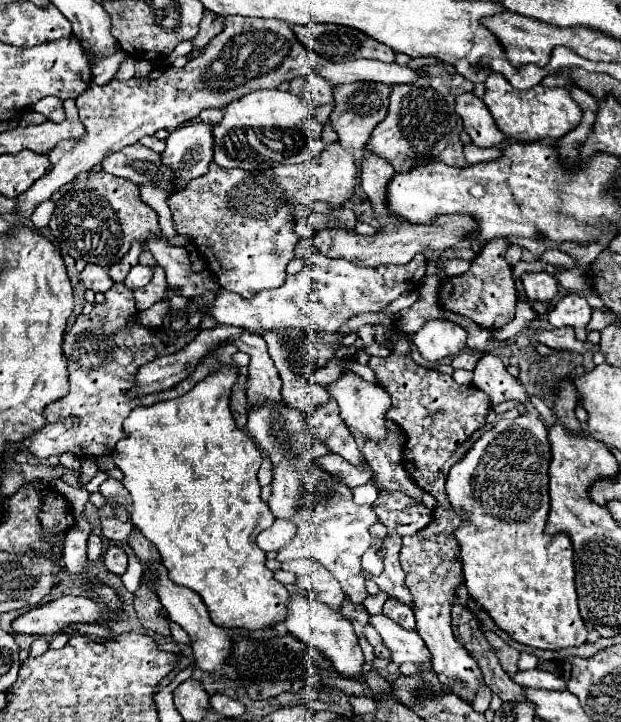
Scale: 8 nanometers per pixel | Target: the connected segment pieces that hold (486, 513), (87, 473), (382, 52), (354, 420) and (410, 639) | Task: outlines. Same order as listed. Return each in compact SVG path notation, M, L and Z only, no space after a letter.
M527 404L527 414L513 420L499 420L451 466L447 474L447 496L453 510L465 512L463 516L467 520L453 534L461 548L463 576L469 594L513 640L533 648L559 650L581 646L587 640L587 630L577 608L571 538L563 532L555 536L545 534L550 510L548 469L547 428L533 404Z
M87 456L87 458L83 458L83 478L81 478L81 482L83 484L87 484L95 474L97 474L97 460L95 458L91 458L91 456Z
M309 24L293 26L297 38L317 56L323 56L331 62L349 62L357 58L373 58L381 62L395 62L397 52L363 36L355 28L343 28L337 24Z
M345 372L337 382L329 384L327 390L331 398L337 400L341 408L341 418L349 428L355 428L357 432L365 434L367 440L383 440L383 436L387 436L385 414L387 414L387 408L391 408L391 396L387 396L387 392L379 384L371 384L357 374Z
M375 614L369 620L381 634L383 644L391 652L391 660L395 664L403 664L403 662L419 664L431 660L431 654L417 632L401 628L399 624L395 624L391 618L383 614Z

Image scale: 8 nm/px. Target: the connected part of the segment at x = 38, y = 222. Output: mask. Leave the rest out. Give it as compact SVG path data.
M49 199L41 203L31 215L31 221L36 229L48 226L51 214L55 208L55 203Z

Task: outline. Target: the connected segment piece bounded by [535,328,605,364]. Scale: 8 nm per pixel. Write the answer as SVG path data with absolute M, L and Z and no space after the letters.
M553 328L553 330L541 330L535 334L535 340L539 340L545 346L557 348L557 350L569 350L569 352L577 352L577 354L585 354L585 352L593 352L593 362L601 364L605 362L605 356L599 348L595 348L591 342L587 340L577 340L573 328Z

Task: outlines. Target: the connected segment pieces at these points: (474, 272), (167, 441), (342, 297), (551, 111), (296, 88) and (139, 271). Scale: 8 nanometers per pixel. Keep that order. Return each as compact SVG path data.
M495 238L487 242L481 252L473 258L471 268L455 278L443 278L439 284L439 304L455 314L467 314L475 324L487 330L499 330L515 318L515 278L511 266L505 262L505 252L511 246L505 238Z
M219 366L217 372L207 374L187 394L183 394L175 400L163 400L163 402L157 402L153 406L135 406L131 410L131 414L127 416L127 420L123 422L123 430L125 430L127 436L123 440L119 440L119 444L115 446L113 460L123 470L123 474L125 474L123 486L131 492L131 498L133 498L131 522L147 540L155 545L161 556L163 566L169 572L169 578L173 580L173 584L195 590L203 598L203 602L207 604L211 620L215 620L215 624L225 626L225 628L249 628L251 630L251 628L267 628L267 626L273 626L273 624L285 620L285 614L287 614L285 602L287 602L289 594L287 594L285 586L273 578L273 572L265 566L265 562L267 562L265 552L261 548L257 548L255 543L257 534L263 532L265 528L269 528L275 522L275 516L271 514L269 506L261 500L261 486L257 482L257 470L259 470L261 460L263 460L261 452L259 452L257 444L253 442L253 438L247 432L237 428L237 424L231 416L229 400L231 400L231 388L233 388L237 376L239 376L237 366Z
M313 252L301 272L287 276L285 284L273 290L257 292L253 298L245 300L239 294L217 290L217 298L211 304L211 314L219 324L241 326L255 334L271 328L305 328L309 332L335 334L353 316L379 312L387 308L401 294L413 290L425 276L425 256L415 256L405 266L377 266L359 268L343 258L329 258L321 252Z
M491 74L485 82L485 96L483 96L483 102L487 104L497 128L511 140L517 140L517 142L533 142L533 140L545 140L545 138L551 138L551 140L559 140L561 136L565 136L567 132L571 132L579 120L581 120L581 108L579 104L571 98L569 90L567 88L545 88L541 84L533 86L531 90L517 90L511 86L511 82L499 74Z
M297 76L291 80L291 92L305 96L313 106L333 102L333 86L321 76Z
M133 266L127 274L127 278L123 280L123 284L129 288L129 290L137 290L137 288L143 288L147 282L151 280L151 266Z

